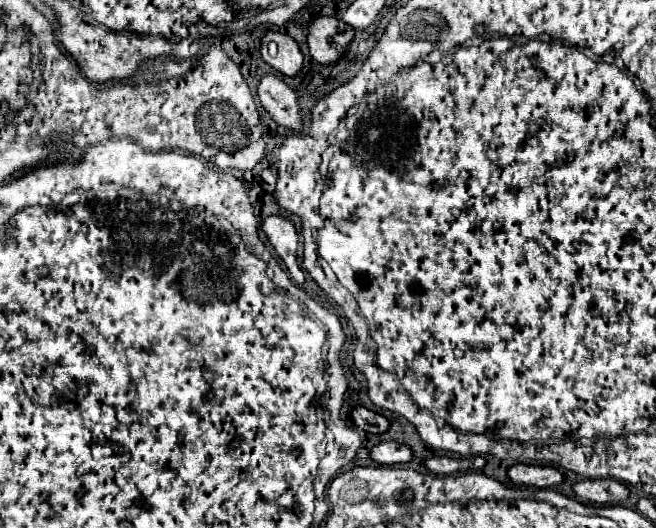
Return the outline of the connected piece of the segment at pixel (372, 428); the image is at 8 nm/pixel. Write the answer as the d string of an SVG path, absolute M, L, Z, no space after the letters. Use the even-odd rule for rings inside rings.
M358 405L354 407L352 415L350 415L352 423L362 429L362 431L368 431L368 433L384 433L388 429L388 419L382 417L380 413L374 413L374 411L368 411L366 407Z

